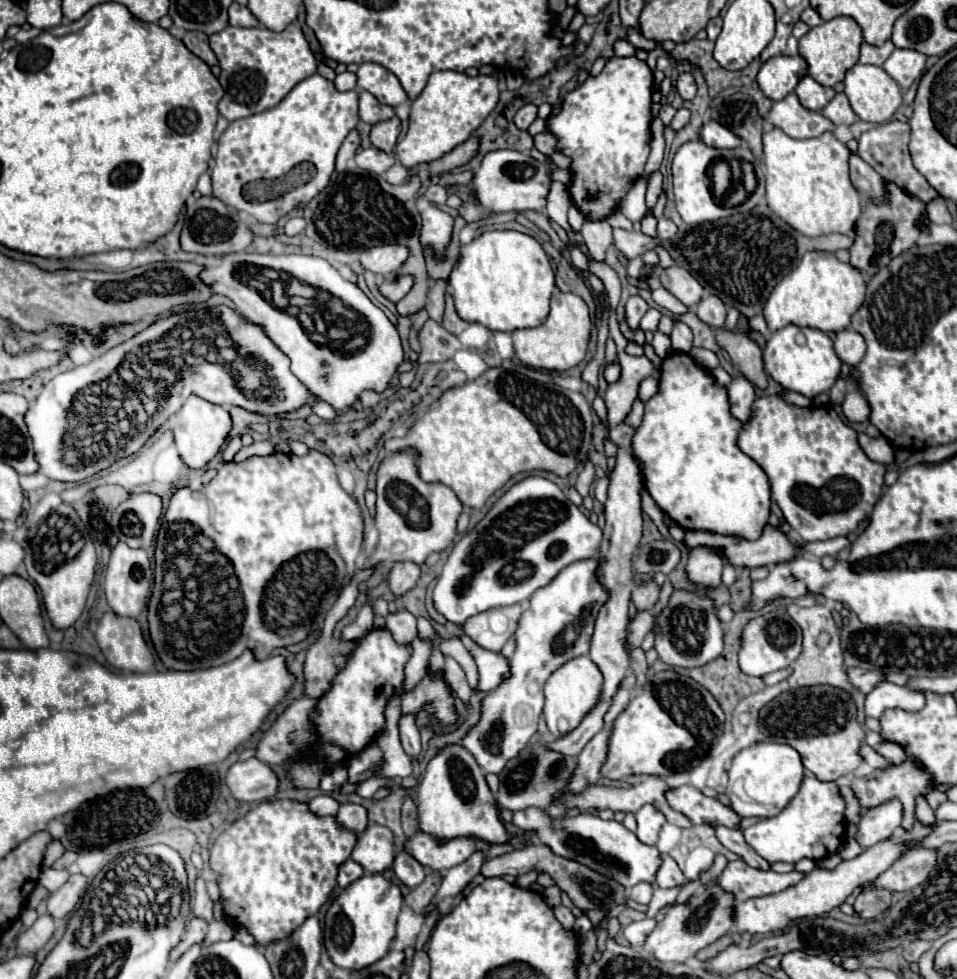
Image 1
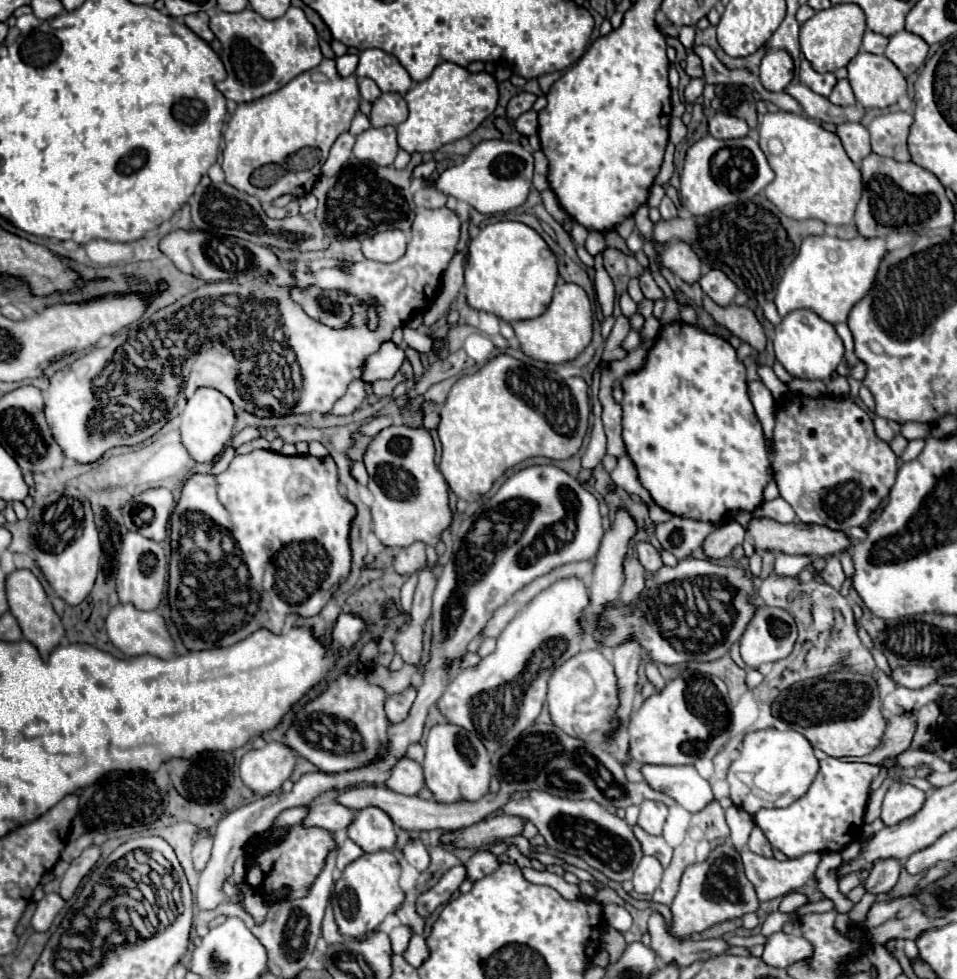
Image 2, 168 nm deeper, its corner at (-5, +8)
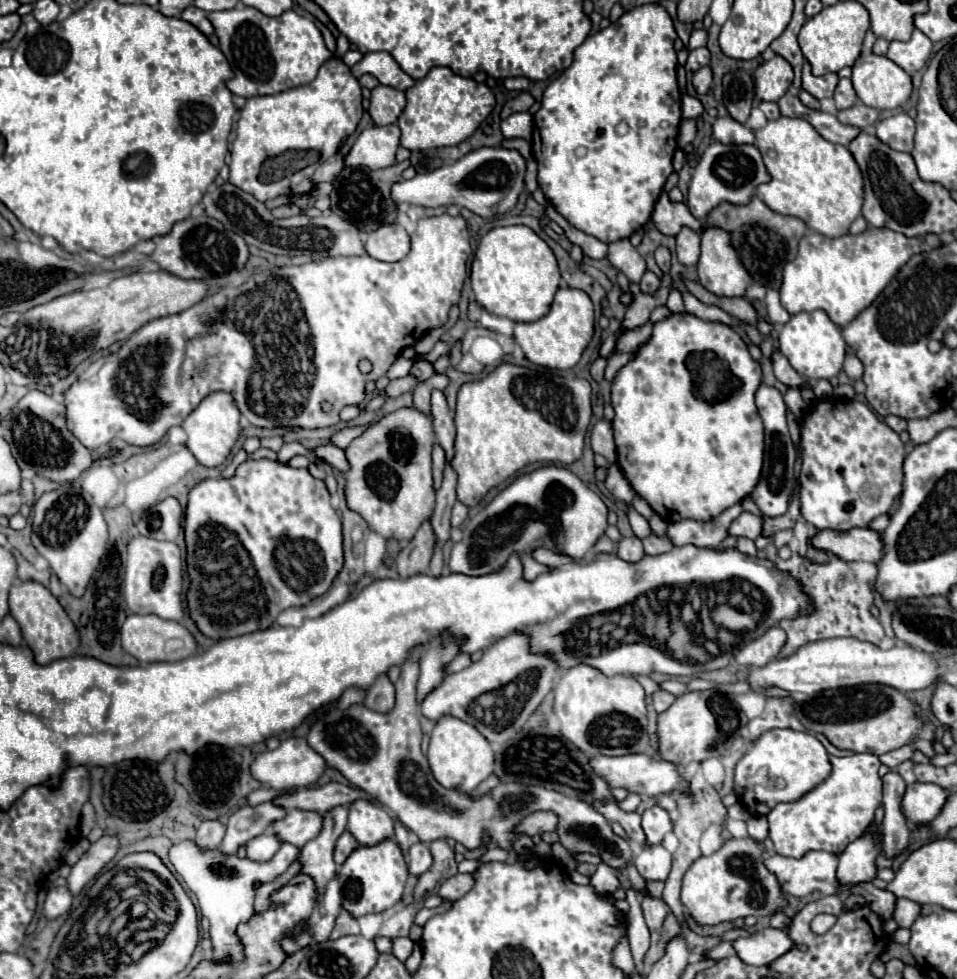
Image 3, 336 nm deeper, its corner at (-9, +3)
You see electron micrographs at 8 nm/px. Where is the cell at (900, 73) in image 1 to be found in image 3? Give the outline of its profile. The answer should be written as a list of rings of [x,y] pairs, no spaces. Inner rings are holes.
[[[914,28],[910,40],[890,42],[886,56],[892,62],[896,62],[900,68],[904,68],[908,74],[914,74],[916,70],[924,68],[928,58],[932,56],[932,40],[924,36],[918,28]]]

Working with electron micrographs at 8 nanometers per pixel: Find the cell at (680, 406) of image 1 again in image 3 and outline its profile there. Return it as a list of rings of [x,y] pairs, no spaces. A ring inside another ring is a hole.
[[[682,312],[682,314],[670,314],[668,318],[660,320],[654,324],[652,328],[652,336],[648,338],[648,342],[644,342],[636,352],[634,352],[634,358],[622,366],[618,370],[618,374],[614,376],[612,380],[612,388],[610,388],[610,404],[614,408],[614,420],[612,420],[612,430],[614,430],[614,442],[616,442],[616,464],[620,466],[620,470],[624,472],[624,476],[628,478],[630,486],[634,488],[634,492],[638,492],[638,496],[642,496],[650,506],[652,510],[666,522],[678,522],[678,520],[686,520],[686,518],[692,518],[692,520],[708,520],[708,518],[714,518],[716,514],[720,514],[722,510],[726,510],[728,506],[744,500],[750,492],[752,492],[752,486],[756,486],[758,478],[760,478],[760,468],[762,468],[762,454],[764,454],[764,428],[762,428],[762,420],[760,420],[760,414],[756,410],[756,404],[754,404],[754,394],[758,390],[758,386],[762,384],[762,368],[756,360],[752,360],[750,352],[748,352],[748,346],[744,344],[744,340],[726,324],[722,322],[708,322],[708,320],[702,320],[698,316],[692,316],[688,312]],[[732,370],[736,370],[736,374],[740,374],[740,378],[744,378],[744,394],[736,394],[736,398],[732,398],[732,402],[724,402],[734,390],[742,388],[742,380],[738,376],[732,374]],[[692,392],[696,398],[700,400],[706,400],[710,404],[718,404],[718,402],[724,402],[724,406],[704,406],[704,402],[696,402],[696,398],[692,398]]]

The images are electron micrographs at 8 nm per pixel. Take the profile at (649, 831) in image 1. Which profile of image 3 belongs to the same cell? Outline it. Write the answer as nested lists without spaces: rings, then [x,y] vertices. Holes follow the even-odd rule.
[[[652,806],[642,814],[642,830],[648,844],[660,844],[662,838],[672,830],[672,820],[664,808]]]

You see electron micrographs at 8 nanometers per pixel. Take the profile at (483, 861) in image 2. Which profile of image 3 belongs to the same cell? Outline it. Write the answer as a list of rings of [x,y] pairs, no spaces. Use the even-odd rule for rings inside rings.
[[[456,874],[440,886],[438,896],[444,902],[454,902],[454,900],[462,898],[470,888],[472,888],[472,874]]]

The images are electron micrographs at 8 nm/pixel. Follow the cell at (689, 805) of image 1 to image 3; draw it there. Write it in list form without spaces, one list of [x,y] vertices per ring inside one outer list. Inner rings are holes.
[[[628,754],[620,758],[590,758],[590,766],[598,776],[602,776],[608,782],[608,786],[626,788],[628,792],[636,792],[640,796],[658,796],[658,794],[670,792],[672,788],[680,788],[686,792],[688,788],[688,784],[680,780],[680,774],[676,772],[676,768],[658,756]]]

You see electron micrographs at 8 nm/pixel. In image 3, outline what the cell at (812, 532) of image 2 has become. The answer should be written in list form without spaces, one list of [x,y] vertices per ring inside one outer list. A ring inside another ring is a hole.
[[[852,528],[848,532],[822,530],[810,540],[816,548],[830,550],[846,562],[880,562],[884,556],[882,534],[872,528]]]

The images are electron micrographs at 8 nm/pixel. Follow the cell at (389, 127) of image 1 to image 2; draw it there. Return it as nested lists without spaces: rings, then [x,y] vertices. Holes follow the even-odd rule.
[[[386,93],[380,95],[378,101],[372,105],[372,113],[370,113],[370,123],[372,127],[398,127],[404,119],[408,117],[408,107],[402,95],[398,93]]]

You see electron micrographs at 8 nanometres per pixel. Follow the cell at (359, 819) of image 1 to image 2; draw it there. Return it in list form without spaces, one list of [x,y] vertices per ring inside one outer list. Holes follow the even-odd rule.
[[[314,801],[310,805],[310,813],[304,819],[304,825],[322,827],[332,833],[346,831],[354,819],[354,811],[340,805],[338,801]]]

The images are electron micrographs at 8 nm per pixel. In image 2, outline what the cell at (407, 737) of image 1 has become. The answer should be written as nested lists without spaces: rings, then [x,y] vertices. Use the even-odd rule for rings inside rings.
[[[410,687],[406,689],[404,693],[398,693],[398,695],[390,695],[388,701],[386,701],[386,715],[392,723],[400,723],[408,717],[410,709],[412,709],[412,703],[416,699],[416,687]]]

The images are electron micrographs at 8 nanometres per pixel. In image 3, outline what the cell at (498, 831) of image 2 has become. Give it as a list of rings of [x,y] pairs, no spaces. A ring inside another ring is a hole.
[[[532,812],[528,818],[524,818],[518,824],[516,830],[526,832],[528,836],[534,836],[534,834],[556,830],[556,824],[558,824],[558,816],[554,812]]]

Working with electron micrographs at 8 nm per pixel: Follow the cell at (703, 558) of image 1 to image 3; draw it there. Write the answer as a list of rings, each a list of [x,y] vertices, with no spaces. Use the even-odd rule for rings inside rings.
[[[742,512],[730,526],[730,534],[748,536],[750,540],[756,540],[760,532],[762,532],[762,516],[752,512]]]

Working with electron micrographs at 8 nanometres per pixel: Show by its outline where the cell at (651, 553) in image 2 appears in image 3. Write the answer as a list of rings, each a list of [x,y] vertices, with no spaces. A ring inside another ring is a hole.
[[[650,534],[642,540],[644,544],[644,552],[646,554],[662,554],[662,552],[668,552],[672,548],[672,542],[670,538],[664,534],[664,536],[658,536],[658,534]]]

